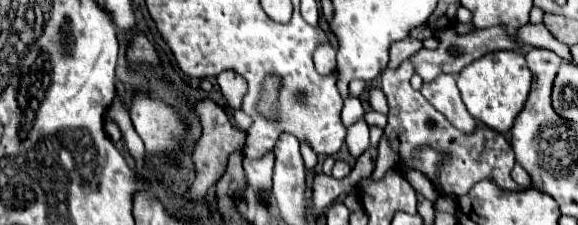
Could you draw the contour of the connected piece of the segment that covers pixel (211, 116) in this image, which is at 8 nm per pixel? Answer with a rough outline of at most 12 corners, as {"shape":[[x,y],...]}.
{"shape":[[212,100],[196,102],[204,132],[194,148],[196,184],[188,200],[224,174],[246,132]]}

